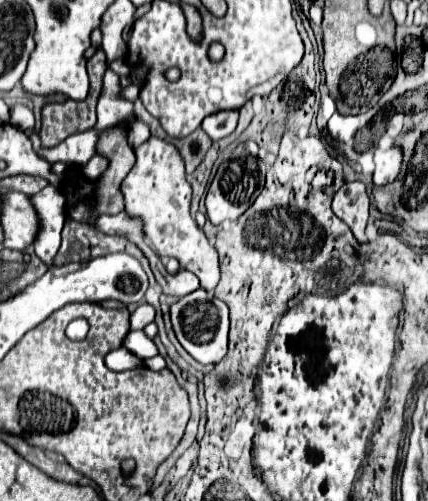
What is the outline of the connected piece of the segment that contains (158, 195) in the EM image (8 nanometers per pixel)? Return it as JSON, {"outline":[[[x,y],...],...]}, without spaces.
{"outline":[[[150,136],[144,144],[136,148],[136,164],[122,182],[122,192],[126,200],[126,212],[130,216],[140,216],[144,220],[146,240],[160,256],[178,258],[184,270],[190,270],[200,278],[200,284],[206,292],[214,292],[220,280],[218,254],[216,248],[204,236],[204,230],[198,228],[190,216],[190,196],[192,188],[186,182],[184,162],[180,152],[156,136]]]}

